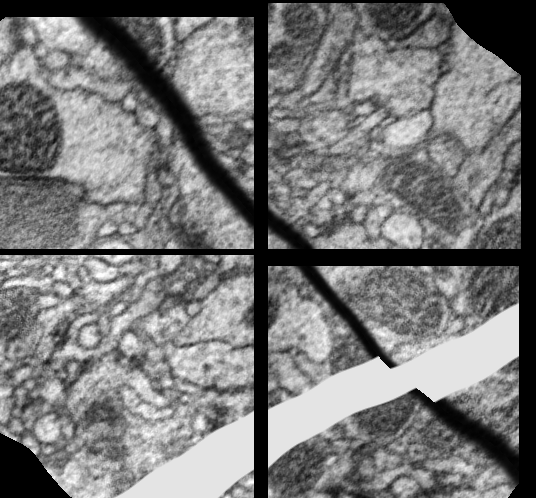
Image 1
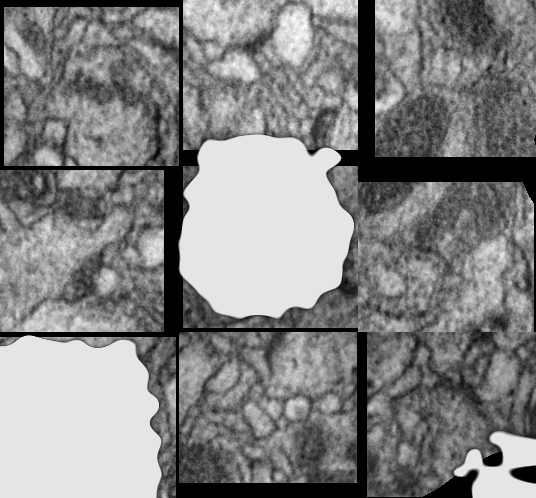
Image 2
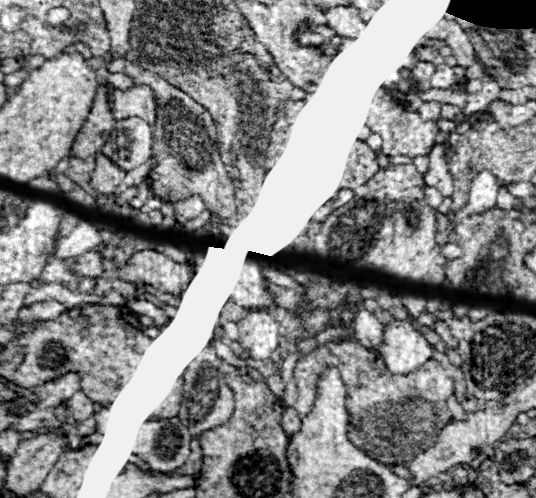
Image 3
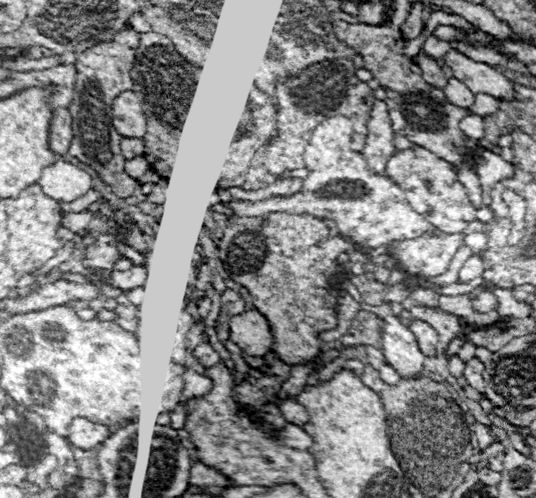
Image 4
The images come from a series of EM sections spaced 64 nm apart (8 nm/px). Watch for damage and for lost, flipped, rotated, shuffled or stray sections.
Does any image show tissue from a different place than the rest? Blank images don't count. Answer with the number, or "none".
none

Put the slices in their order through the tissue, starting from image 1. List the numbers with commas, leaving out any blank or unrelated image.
1, 4, 2, 3

